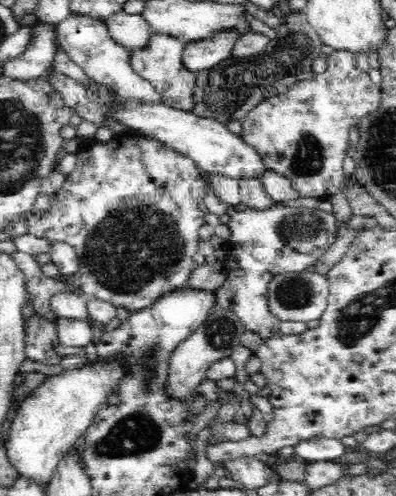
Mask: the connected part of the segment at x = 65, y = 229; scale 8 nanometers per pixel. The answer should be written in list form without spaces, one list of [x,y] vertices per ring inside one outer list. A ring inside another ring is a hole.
[[[123,136],[123,138],[111,140],[107,144],[99,144],[99,142],[91,142],[89,144],[89,142],[83,142],[81,148],[79,148],[79,152],[75,152],[75,155],[77,155],[77,168],[71,174],[66,175],[62,187],[55,193],[56,200],[50,209],[44,213],[38,212],[36,216],[31,211],[23,215],[29,234],[47,239],[49,242],[67,242],[67,244],[70,244],[74,248],[78,258],[78,269],[72,275],[65,276],[64,280],[66,280],[66,284],[59,280],[45,278],[37,280],[26,276],[26,298],[31,300],[34,314],[40,314],[41,318],[56,318],[56,314],[50,308],[49,300],[57,292],[72,292],[73,294],[82,292],[82,294],[110,302],[117,308],[126,308],[132,313],[147,308],[153,301],[156,301],[163,295],[179,289],[188,288],[188,278],[193,269],[196,268],[193,256],[197,254],[199,242],[201,241],[199,228],[205,224],[205,215],[208,213],[207,206],[203,201],[207,182],[201,177],[201,170],[194,164],[193,160],[187,156],[183,156],[183,154],[176,150],[165,147],[161,142],[153,138],[142,136]]]

